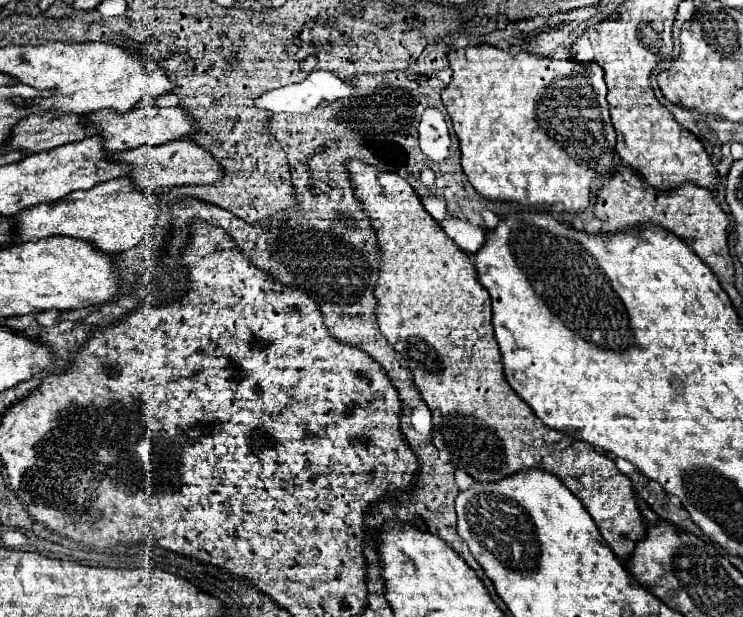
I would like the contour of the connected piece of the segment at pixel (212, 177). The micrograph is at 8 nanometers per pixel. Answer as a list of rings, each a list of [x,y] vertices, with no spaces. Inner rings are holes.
[[[191,139],[169,141],[169,143],[163,143],[163,145],[141,145],[137,149],[111,153],[109,159],[133,165],[133,169],[125,177],[133,179],[137,183],[137,187],[141,187],[143,191],[155,189],[155,187],[187,185],[187,183],[207,185],[207,183],[213,183],[213,181],[221,179],[221,175],[223,175],[223,171],[217,165],[217,161],[211,159],[211,155],[203,147],[191,143]]]

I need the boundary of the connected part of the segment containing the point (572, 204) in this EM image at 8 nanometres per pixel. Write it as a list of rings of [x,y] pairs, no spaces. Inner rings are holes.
[[[469,45],[465,49],[451,47],[447,53],[447,59],[453,69],[451,83],[441,91],[443,105],[447,107],[453,129],[459,139],[459,149],[461,149],[461,167],[471,185],[477,189],[487,199],[499,199],[499,201],[515,201],[519,205],[555,205],[563,203],[565,211],[569,213],[579,213],[589,205],[589,193],[591,193],[591,183],[599,181],[603,177],[603,171],[613,169],[613,155],[615,155],[615,129],[611,125],[609,117],[609,103],[605,101],[607,95],[607,85],[603,79],[603,69],[597,63],[579,63],[575,59],[549,59],[549,57],[539,57],[523,51],[521,47],[509,47],[509,49],[499,49],[493,45]]]

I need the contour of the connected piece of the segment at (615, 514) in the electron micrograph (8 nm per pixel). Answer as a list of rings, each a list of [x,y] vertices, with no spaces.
[[[345,161],[345,167],[351,175],[353,195],[369,217],[371,227],[377,231],[377,261],[381,263],[377,287],[373,291],[377,299],[377,325],[393,349],[401,353],[401,357],[407,357],[405,363],[409,371],[413,371],[413,381],[433,417],[431,443],[439,451],[445,451],[449,461],[457,469],[469,473],[475,481],[501,481],[517,471],[533,467],[557,475],[565,487],[581,499],[607,545],[625,561],[635,543],[645,535],[645,523],[633,497],[629,477],[619,473],[611,457],[595,451],[589,443],[547,427],[509,387],[501,371],[501,353],[493,337],[491,297],[485,287],[477,283],[477,273],[469,255],[457,247],[423,209],[413,187],[409,187],[409,183],[397,173],[387,173],[385,169],[377,169],[363,161]]]

